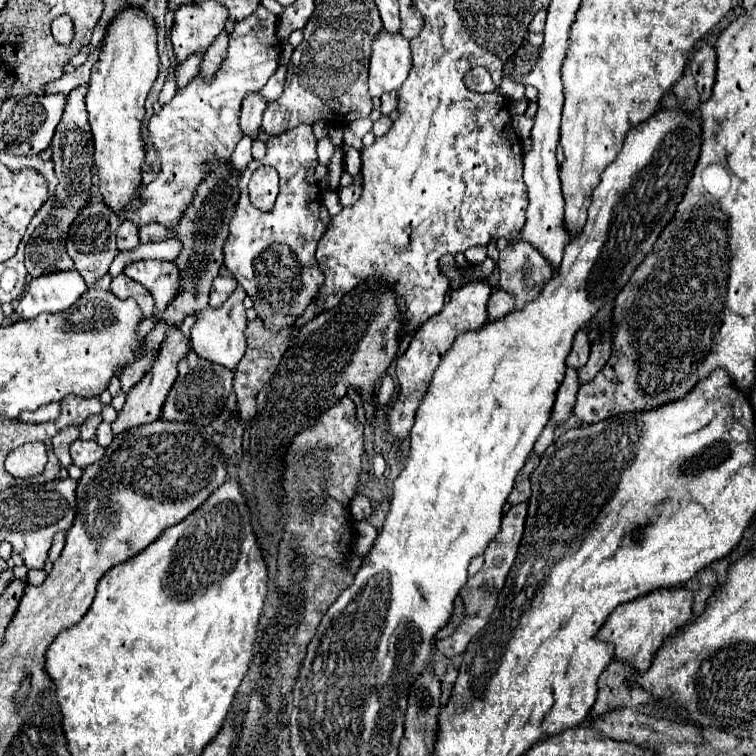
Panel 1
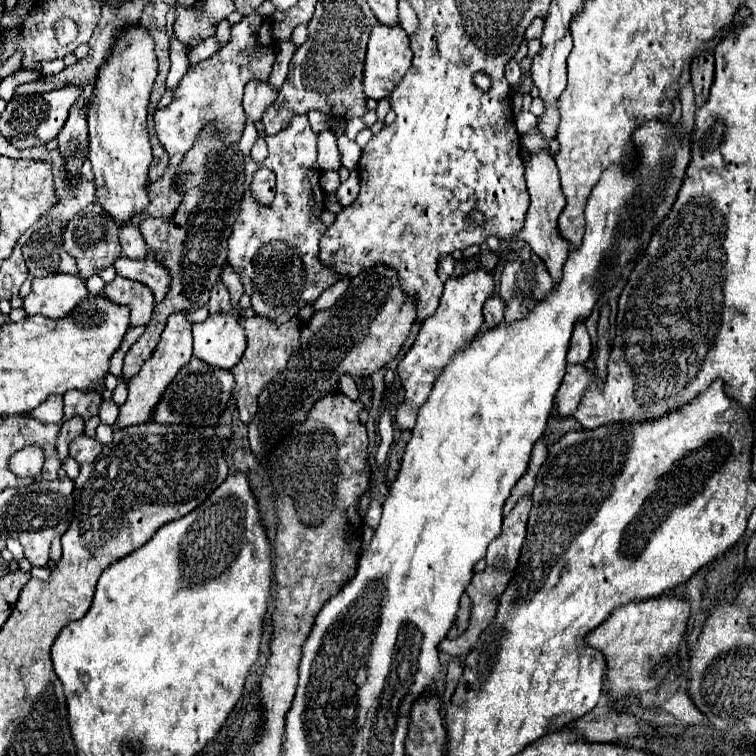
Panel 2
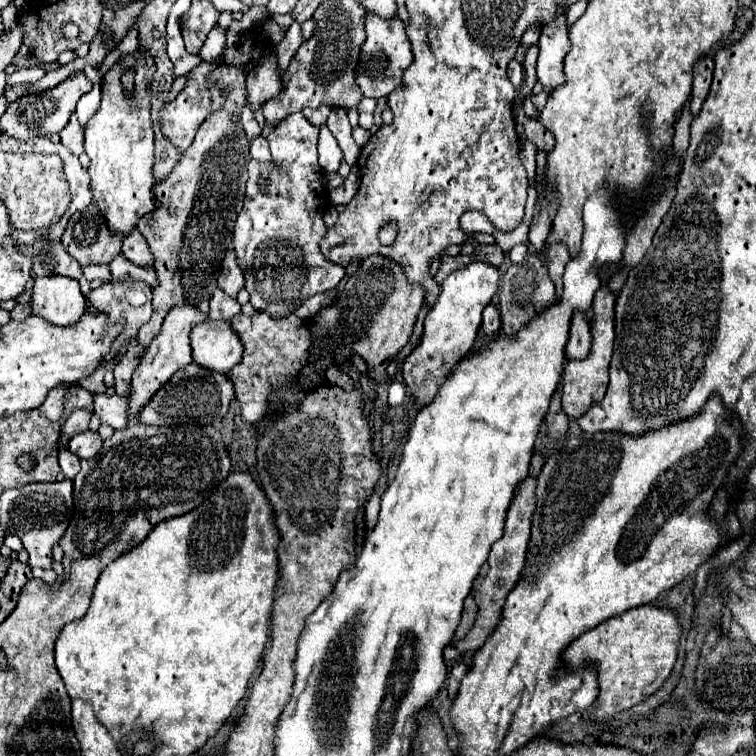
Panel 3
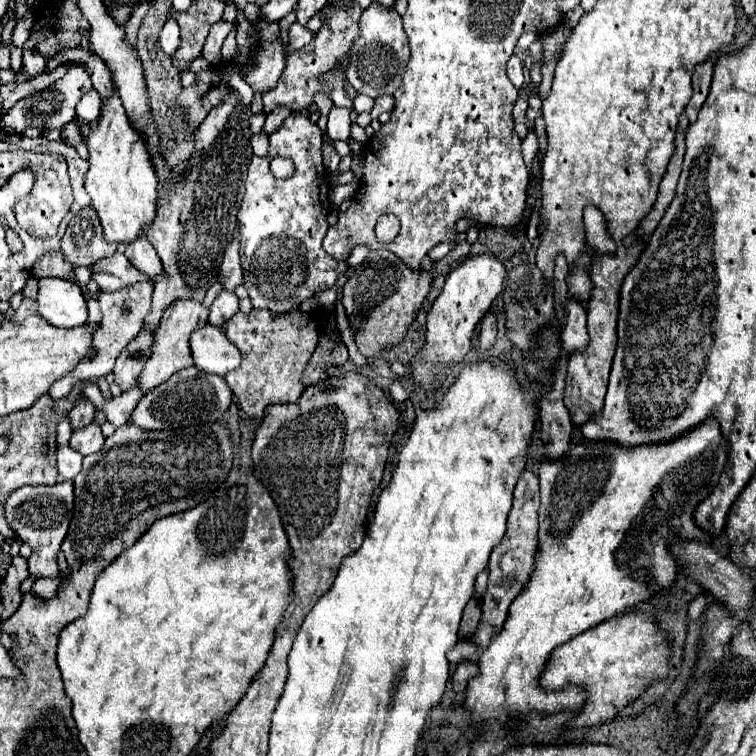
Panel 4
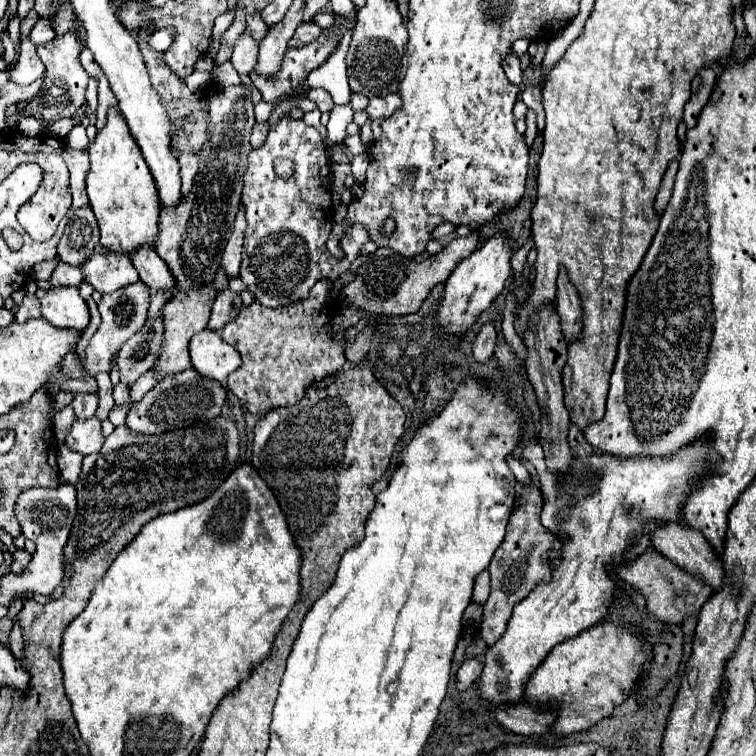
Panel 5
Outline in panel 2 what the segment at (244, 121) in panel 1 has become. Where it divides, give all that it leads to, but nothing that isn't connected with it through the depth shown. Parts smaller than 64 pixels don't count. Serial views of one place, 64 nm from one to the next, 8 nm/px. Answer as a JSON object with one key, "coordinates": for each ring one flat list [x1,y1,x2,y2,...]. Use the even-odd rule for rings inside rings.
{"coordinates":[[250,80,246,84,246,92,244,92,244,112,246,118,252,122,258,122,264,114,264,108,268,104,272,104,278,96,278,90,272,88,272,84,268,80]]}

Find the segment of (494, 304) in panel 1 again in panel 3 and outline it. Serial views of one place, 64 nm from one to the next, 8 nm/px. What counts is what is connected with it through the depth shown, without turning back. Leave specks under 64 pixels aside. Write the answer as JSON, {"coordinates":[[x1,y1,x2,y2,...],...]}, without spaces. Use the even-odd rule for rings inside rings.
{"coordinates":[[488,304,488,306,484,308,482,330,484,330,486,336,494,336,494,334,500,330,500,314,498,314,498,310,496,310,492,304]]}

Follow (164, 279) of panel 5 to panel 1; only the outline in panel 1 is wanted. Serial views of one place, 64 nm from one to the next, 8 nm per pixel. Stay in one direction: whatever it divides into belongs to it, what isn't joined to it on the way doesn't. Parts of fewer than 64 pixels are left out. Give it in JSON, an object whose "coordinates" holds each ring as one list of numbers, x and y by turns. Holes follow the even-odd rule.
{"coordinates":[[122,220,118,232,118,248,120,250,134,250,140,246,140,238,138,238,138,226,134,226,130,220]]}

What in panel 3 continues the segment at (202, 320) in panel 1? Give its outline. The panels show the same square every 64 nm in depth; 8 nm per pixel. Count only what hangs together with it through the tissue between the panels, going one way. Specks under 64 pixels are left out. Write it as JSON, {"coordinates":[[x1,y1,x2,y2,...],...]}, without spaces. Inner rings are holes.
{"coordinates":[[230,250,222,262,222,270,218,276,218,286,226,290,226,294,238,294,238,290,244,286,244,272,236,262,234,250],[206,320,190,334,194,362,212,372,228,374,242,358,242,344,232,326,224,320]]}

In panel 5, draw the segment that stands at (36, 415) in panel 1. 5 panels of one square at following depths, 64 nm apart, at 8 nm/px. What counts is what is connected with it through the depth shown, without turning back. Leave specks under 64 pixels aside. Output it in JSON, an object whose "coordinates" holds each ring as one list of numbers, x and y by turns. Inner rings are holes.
{"coordinates":[[134,282,134,284,128,284,126,288,120,288,112,294,102,296,102,300,98,304,102,322,100,322,98,332,92,336,92,340,86,348,86,358,82,360,82,364,90,376,96,376,102,370,106,370,106,372,110,370,112,354,116,354,120,350,120,346,144,326,146,316,148,316,148,306,150,306,150,294,148,294,148,286,144,282]]}

